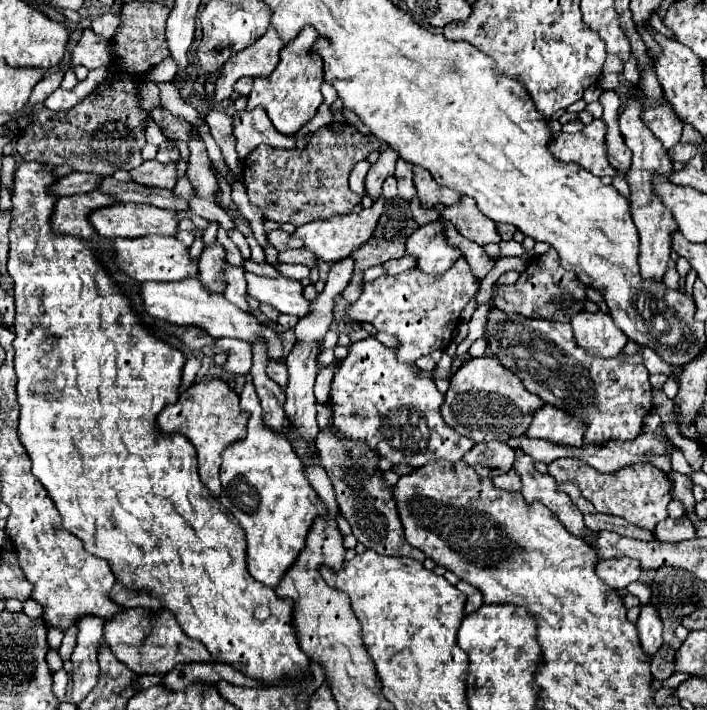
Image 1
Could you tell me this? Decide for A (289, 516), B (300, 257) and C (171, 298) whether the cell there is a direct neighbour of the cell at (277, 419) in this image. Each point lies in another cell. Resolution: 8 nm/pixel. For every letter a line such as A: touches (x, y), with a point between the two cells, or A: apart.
A: touches (262, 411)
B: apart
C: touches (265, 347)

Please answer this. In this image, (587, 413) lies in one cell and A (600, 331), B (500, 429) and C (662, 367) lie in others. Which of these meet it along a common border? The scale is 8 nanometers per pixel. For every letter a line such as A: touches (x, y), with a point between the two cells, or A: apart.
A: touches (586, 350)
B: touches (517, 376)
C: touches (643, 362)

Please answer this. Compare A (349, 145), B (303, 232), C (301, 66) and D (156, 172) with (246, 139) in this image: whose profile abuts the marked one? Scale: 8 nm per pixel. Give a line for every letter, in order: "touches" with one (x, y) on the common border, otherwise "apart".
A: touches (267, 144)
B: apart
C: touches (269, 120)
D: apart

